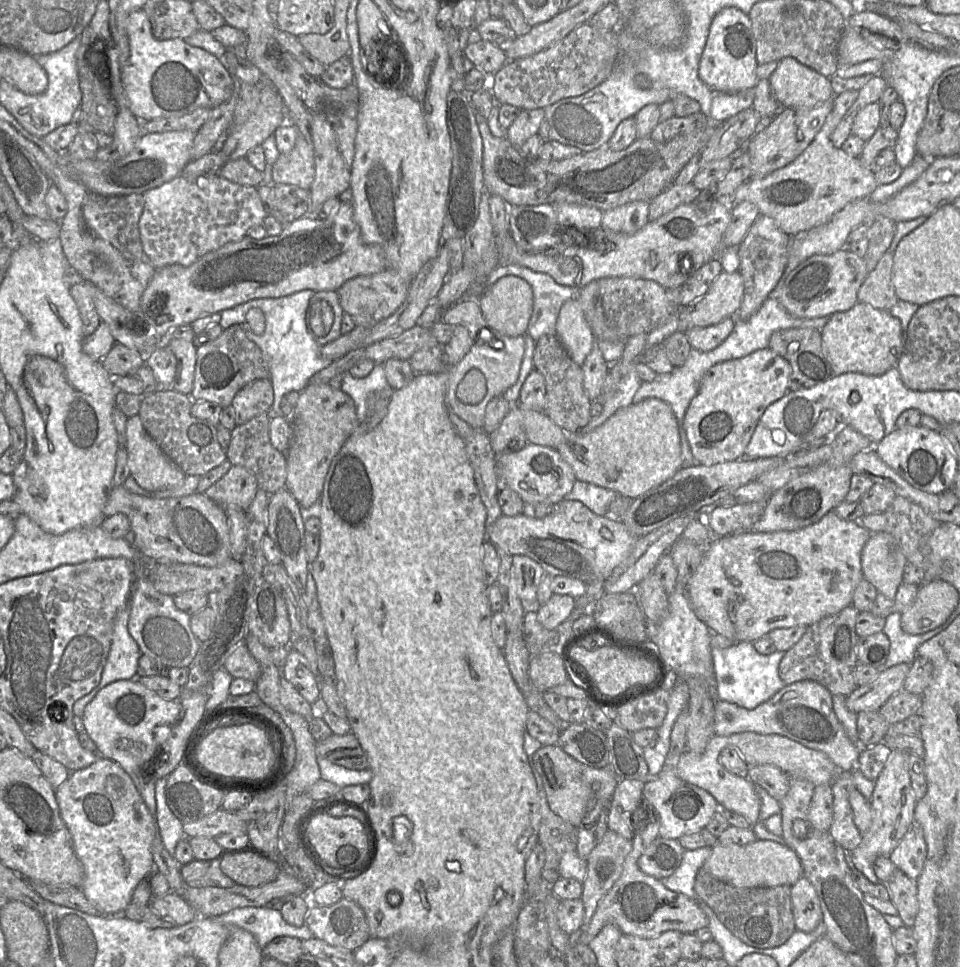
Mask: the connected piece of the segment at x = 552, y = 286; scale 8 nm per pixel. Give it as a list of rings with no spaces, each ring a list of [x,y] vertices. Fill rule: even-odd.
[[[501,263],[487,278],[487,287],[500,278],[513,275],[527,281],[533,290],[533,311],[527,335],[535,342],[543,335],[556,335],[556,321],[562,305],[574,298],[578,290],[558,284],[550,275],[535,272],[527,267]]]

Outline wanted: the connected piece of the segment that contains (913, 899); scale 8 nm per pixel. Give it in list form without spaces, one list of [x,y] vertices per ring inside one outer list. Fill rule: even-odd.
[[[895,870],[886,885],[890,900],[895,905],[904,926],[912,928],[918,912],[916,880],[910,879],[900,870]]]

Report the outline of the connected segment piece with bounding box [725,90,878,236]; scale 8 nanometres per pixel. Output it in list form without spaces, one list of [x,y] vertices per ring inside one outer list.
[[[856,90],[834,95],[831,112],[804,152],[787,166],[743,183],[730,197],[725,198],[729,207],[743,201],[751,202],[757,206],[760,215],[771,218],[784,233],[795,236],[827,223],[849,203],[868,198],[878,186],[875,169],[867,168],[859,157],[849,156],[842,148],[836,148],[831,141],[833,131],[858,95]]]

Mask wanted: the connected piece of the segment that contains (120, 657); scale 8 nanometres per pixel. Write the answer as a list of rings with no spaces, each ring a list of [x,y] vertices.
[[[136,565],[135,572],[132,575],[126,605],[117,614],[114,621],[110,651],[101,675],[101,680],[98,686],[90,693],[74,703],[74,716],[82,717],[86,705],[108,684],[119,680],[137,680],[140,678],[136,673],[138,660],[142,653],[136,641],[129,634],[128,620],[138,580],[141,577],[144,577],[143,569],[140,565]]]

